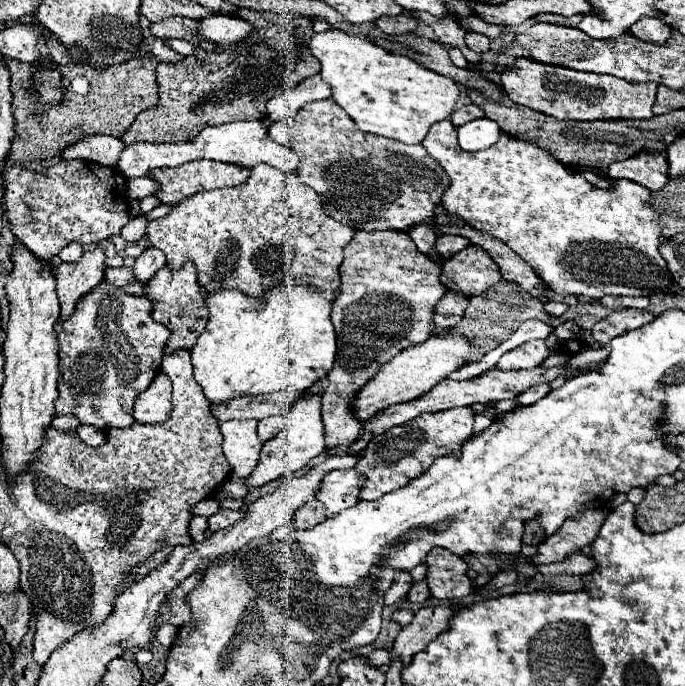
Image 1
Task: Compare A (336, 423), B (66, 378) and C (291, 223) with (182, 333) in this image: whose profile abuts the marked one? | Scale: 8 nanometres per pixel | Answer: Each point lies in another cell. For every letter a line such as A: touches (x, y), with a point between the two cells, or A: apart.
A: apart
B: touches (158, 321)
C: touches (194, 268)

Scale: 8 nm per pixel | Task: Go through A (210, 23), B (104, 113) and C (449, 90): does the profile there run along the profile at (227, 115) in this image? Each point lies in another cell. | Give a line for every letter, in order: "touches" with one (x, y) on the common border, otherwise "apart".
A: touches (242, 39)
B: touches (148, 109)
C: touches (313, 54)

